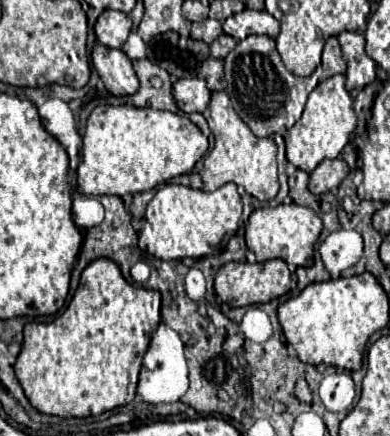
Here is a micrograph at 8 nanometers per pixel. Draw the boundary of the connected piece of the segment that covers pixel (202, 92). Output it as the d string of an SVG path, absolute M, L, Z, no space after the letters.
M187 77L187 79L179 79L173 85L173 97L175 97L175 103L181 111L203 113L209 105L211 91L207 89L207 85L201 77Z

